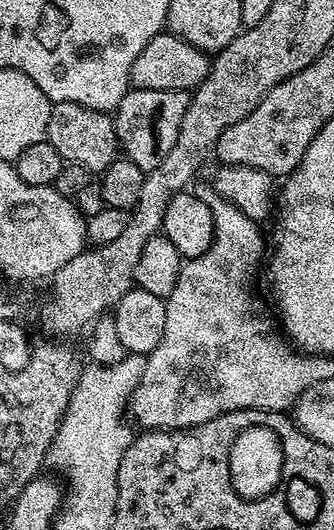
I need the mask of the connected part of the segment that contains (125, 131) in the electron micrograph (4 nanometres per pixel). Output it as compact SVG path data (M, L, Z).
M138 87L129 90L111 115L124 158L135 161L141 171L155 169L155 165L171 153L171 145L175 145L175 137L179 137L179 125L183 125L183 113L187 113L188 104L189 95L184 91Z

